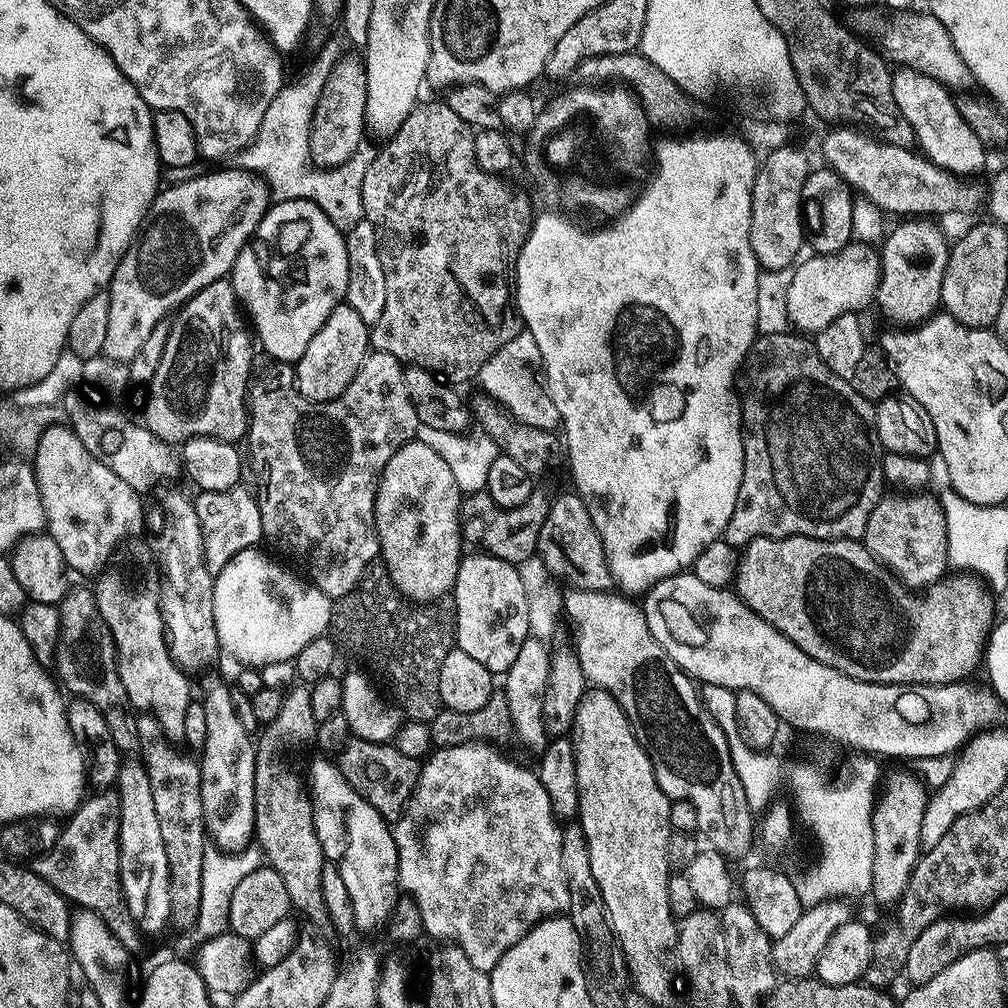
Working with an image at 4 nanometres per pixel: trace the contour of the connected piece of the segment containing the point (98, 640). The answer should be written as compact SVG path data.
M69 587L58 605L60 609L60 637L56 643L54 672L65 693L90 702L102 710L109 710L125 699L124 687L118 678L116 658L111 651L104 652L110 633L96 605L96 594L91 587Z

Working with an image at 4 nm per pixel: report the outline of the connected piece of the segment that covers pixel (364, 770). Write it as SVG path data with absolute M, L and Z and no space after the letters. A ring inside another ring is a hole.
M355 738L349 739L344 747L339 749L339 756L339 770L346 782L350 782L352 789L362 794L362 798L366 798L366 802L370 802L370 806L374 806L374 810L378 810L378 814L382 814L385 820L399 820L408 799L416 791L421 761L414 757L406 757L391 743L375 744L369 740Z

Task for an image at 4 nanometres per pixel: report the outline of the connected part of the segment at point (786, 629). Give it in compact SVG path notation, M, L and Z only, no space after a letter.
M787 536L779 540L778 538L754 538L743 549L739 557L734 573L734 591L745 606L754 610L764 620L769 620L771 624L794 646L801 648L810 658L838 670L855 680L870 682L871 684L902 684L911 686L914 684L953 684L961 681L976 666L981 663L985 647L988 643L988 634L992 631L994 615L992 616L992 596L983 580L972 574L952 574L947 578L937 581L923 589L921 598L917 604L908 604L905 608L900 608L895 612L892 604L888 601L888 592L884 589L884 573L880 561L872 556L870 550L860 540L819 540L809 536Z

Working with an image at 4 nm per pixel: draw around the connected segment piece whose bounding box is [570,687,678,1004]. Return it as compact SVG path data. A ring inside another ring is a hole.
M593 687L583 693L582 699L576 706L570 739L576 751L576 781L580 791L578 823L584 831L590 850L590 870L594 870L594 882L598 882L598 890L602 890L608 920L612 923L624 957L628 960L631 979L635 985L637 982L641 994L650 1003L664 1004L672 996L672 976L668 973L655 942L644 932L652 932L656 940L670 942L675 941L678 936L672 907L668 901L668 840L673 833L668 819L672 800L658 786L650 758L643 746L636 741L628 716L611 692Z

